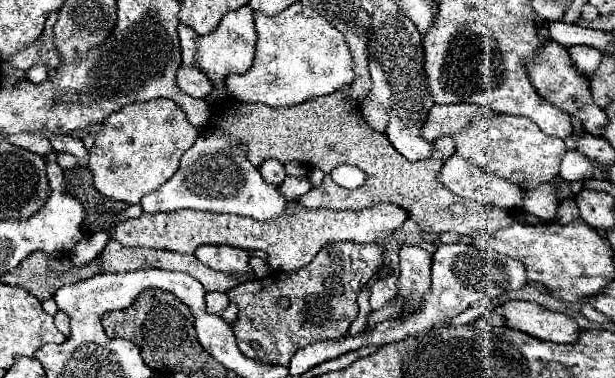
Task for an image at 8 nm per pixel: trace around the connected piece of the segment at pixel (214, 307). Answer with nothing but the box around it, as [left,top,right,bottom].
[205,292,229,314]

